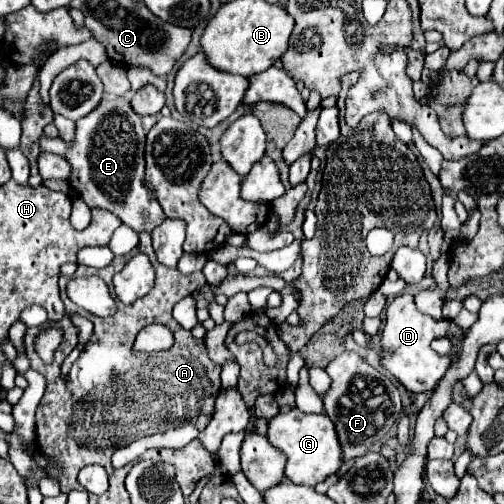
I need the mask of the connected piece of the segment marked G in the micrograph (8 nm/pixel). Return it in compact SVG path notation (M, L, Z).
M299 409L279 413L269 421L267 439L273 447L287 455L285 477L295 485L315 487L317 483L325 481L327 475L337 473L341 467L341 447L337 441L337 433L333 429L333 421L329 421L325 413L301 413Z

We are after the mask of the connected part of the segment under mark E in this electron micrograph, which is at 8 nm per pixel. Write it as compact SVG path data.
M113 97L113 99L101 99L101 103L83 119L75 123L75 139L73 143L65 143L63 139L49 139L41 137L41 149L51 151L55 155L61 155L71 165L69 185L71 189L89 205L89 207L101 207L115 213L125 225L129 225L135 233L147 231L151 233L157 225L165 221L165 213L153 193L149 193L145 185L145 135L147 131L141 125L141 115L137 115L125 97Z

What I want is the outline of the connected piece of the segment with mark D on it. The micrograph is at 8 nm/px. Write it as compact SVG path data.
M401 293L385 307L385 327L381 331L381 365L409 391L431 393L441 377L447 373L449 359L433 353L429 343L437 337L445 337L449 321L435 321L429 315L417 311L411 293Z

